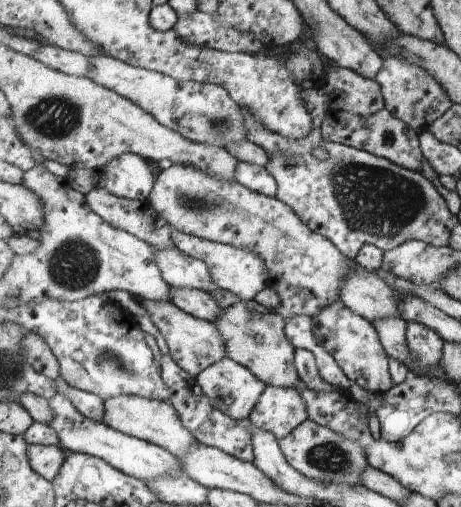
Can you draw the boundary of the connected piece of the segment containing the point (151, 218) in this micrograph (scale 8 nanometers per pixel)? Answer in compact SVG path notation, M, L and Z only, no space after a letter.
M95 186L87 195L90 208L114 228L125 230L142 239L156 249L174 247L174 239L169 225L148 201L115 195L110 189Z

